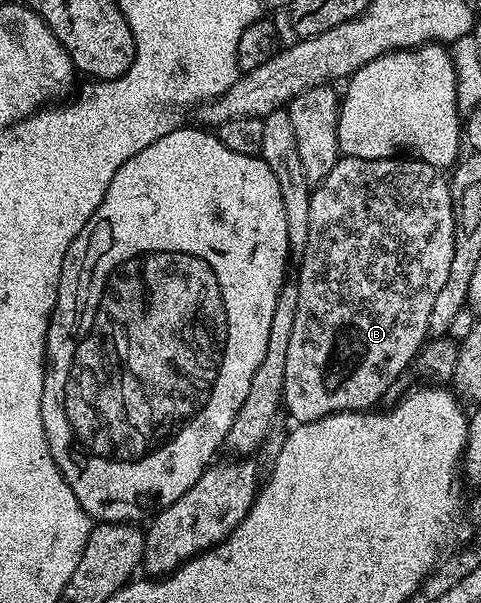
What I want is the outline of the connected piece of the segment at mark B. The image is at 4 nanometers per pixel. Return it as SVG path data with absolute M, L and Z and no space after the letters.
M341 156L330 168L330 176L315 183L310 200L310 236L306 240L298 275L298 312L294 312L294 328L290 332L290 344L286 351L286 384L283 409L293 418L293 423L317 422L327 414L368 412L377 401L383 399L386 388L402 376L402 372L416 358L420 347L429 337L430 312L446 275L450 273L450 260L454 260L454 232L456 221L452 211L452 188L447 177L439 169L411 156L394 158L350 158Z

